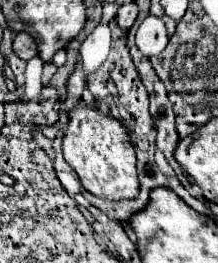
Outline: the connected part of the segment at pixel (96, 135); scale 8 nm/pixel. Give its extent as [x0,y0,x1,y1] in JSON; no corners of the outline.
[63,102,139,200]

